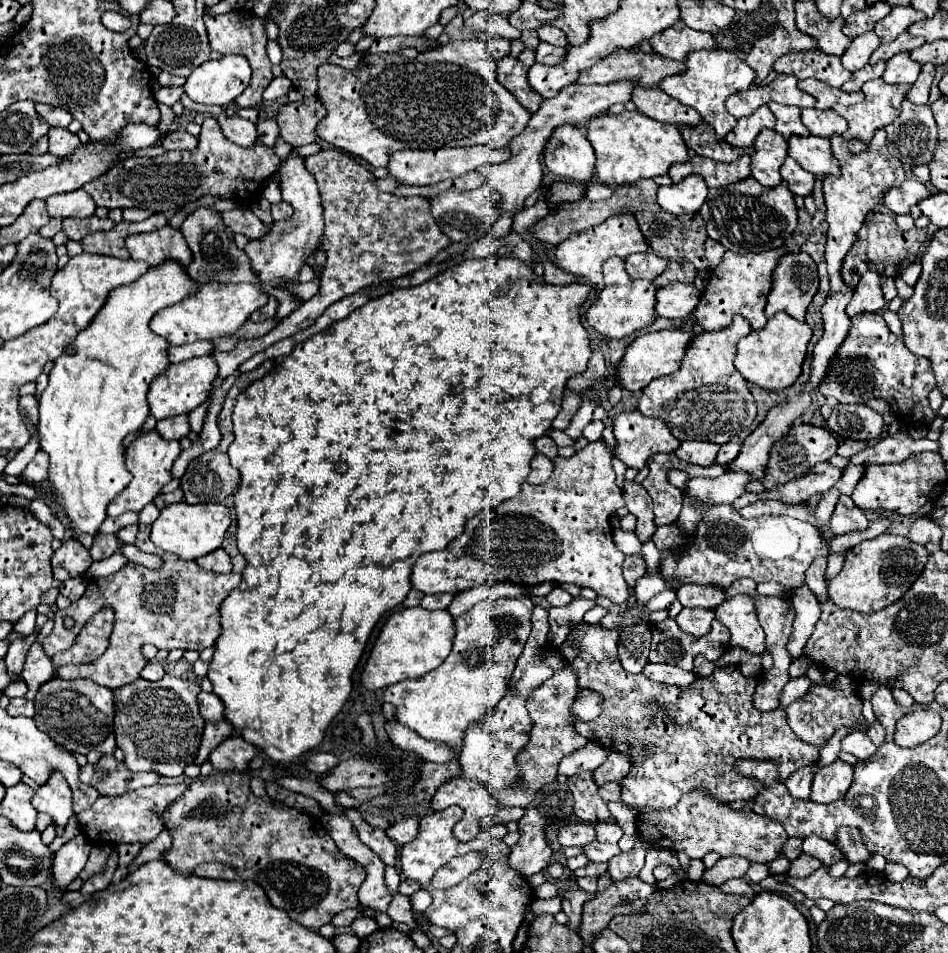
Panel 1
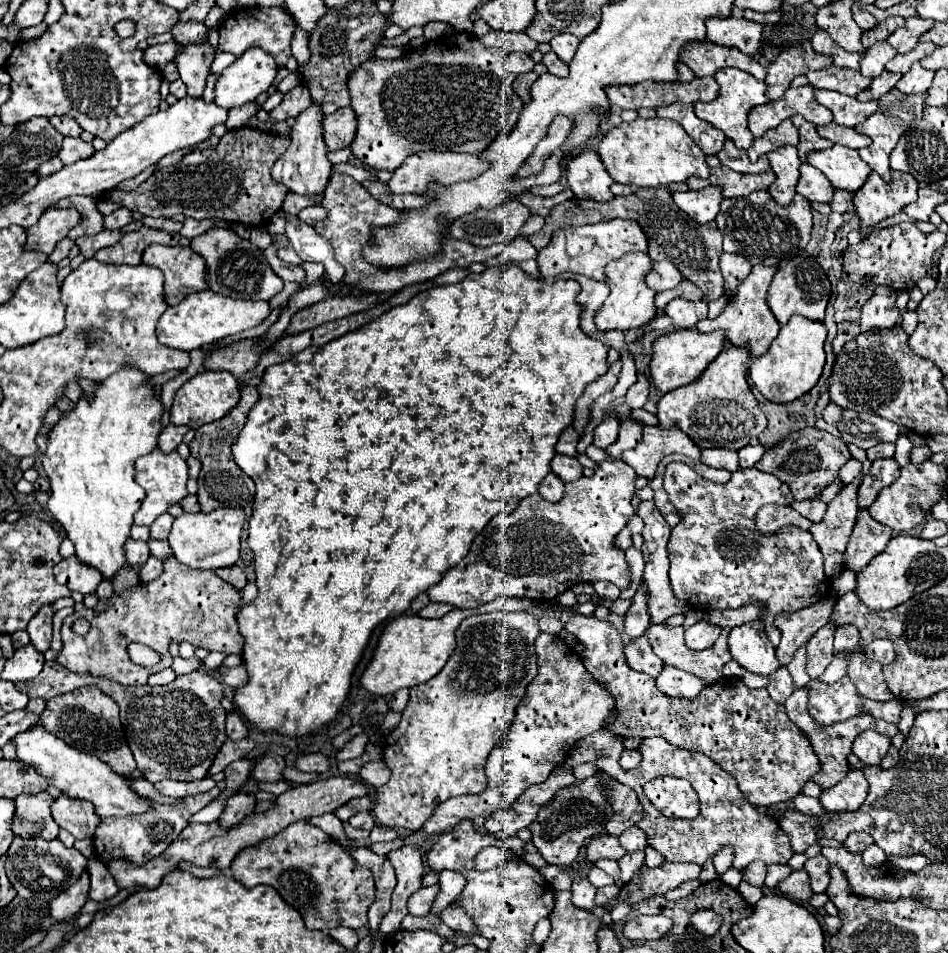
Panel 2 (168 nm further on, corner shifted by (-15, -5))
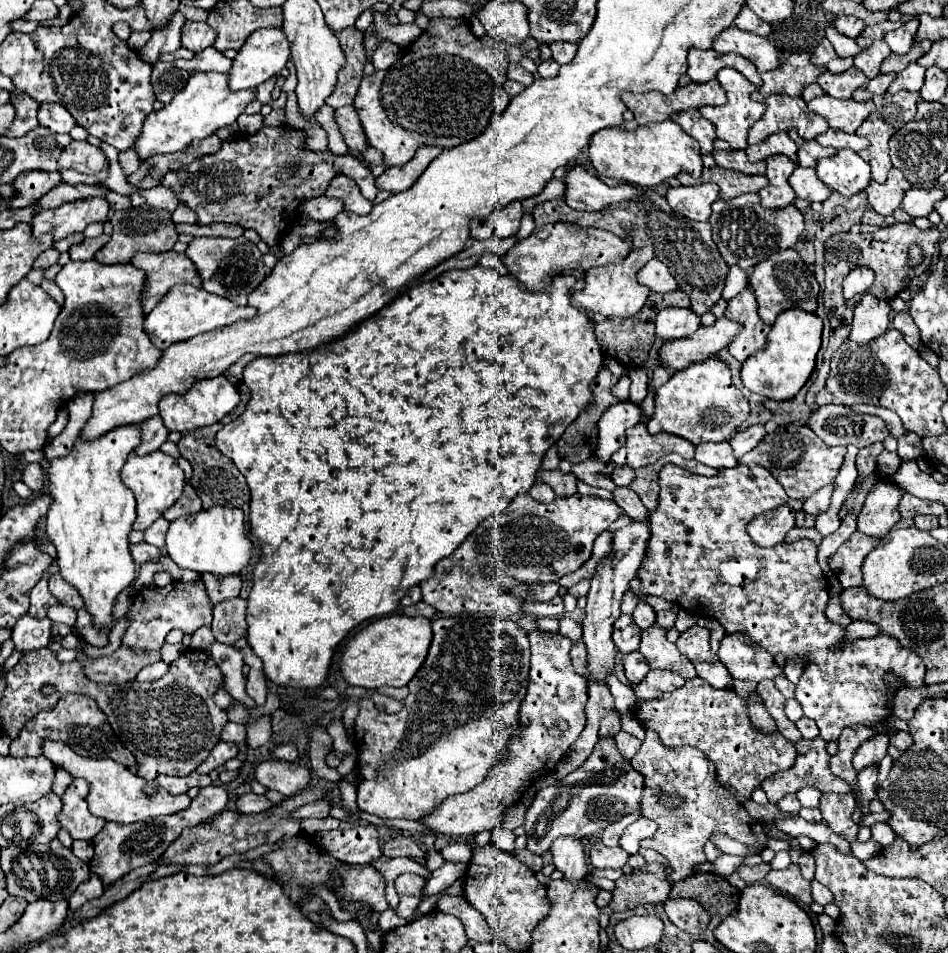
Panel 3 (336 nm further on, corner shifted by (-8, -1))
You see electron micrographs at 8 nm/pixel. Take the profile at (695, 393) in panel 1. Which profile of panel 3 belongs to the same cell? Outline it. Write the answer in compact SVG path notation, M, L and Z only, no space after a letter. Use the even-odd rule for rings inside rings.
M708 358L702 364L692 364L682 372L674 372L672 378L658 388L656 410L646 426L650 434L668 432L690 440L692 444L720 442L732 436L748 414L748 400L732 384L730 368L718 358Z

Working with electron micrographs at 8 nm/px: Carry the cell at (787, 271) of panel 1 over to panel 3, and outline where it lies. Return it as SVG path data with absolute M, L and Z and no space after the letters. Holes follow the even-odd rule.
M792 248L772 254L772 258L756 264L752 268L752 274L748 276L748 286L754 290L758 314L762 322L768 326L772 326L776 316L788 308L802 308L806 312L816 312L816 296L820 290L818 282L814 278L814 272L802 262L802 258Z

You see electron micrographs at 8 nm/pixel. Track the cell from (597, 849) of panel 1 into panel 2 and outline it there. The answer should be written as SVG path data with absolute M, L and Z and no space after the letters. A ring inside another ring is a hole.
M627 852L623 858L619 858L619 868L621 868L621 880L627 882L633 878L633 874L643 866L645 854L643 852Z

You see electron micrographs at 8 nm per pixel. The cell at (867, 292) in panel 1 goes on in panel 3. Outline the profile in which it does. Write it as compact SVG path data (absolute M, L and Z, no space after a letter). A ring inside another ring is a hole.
M864 296L854 304L854 322L850 338L854 342L870 342L890 328L890 304L872 296Z

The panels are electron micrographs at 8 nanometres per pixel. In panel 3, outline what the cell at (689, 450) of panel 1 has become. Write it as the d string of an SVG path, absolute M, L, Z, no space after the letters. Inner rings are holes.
M728 442L698 444L696 446L696 460L698 462L704 462L706 466L712 466L716 470L732 468L732 466L738 464L738 460L732 454L732 446Z

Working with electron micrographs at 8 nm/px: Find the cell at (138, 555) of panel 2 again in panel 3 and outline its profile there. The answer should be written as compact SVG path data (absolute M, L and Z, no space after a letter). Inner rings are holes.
M142 542L142 544L132 544L130 550L132 550L132 556L134 556L134 560L136 560L138 564L144 564L144 562L158 562L158 560L162 560L162 556L164 556L162 550L154 548L154 546L146 544L146 542Z

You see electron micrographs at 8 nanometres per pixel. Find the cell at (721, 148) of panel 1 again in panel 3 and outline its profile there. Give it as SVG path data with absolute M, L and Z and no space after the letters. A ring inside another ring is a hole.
M716 140L714 142L712 156L718 162L718 166L722 166L722 168L736 168L736 170L740 170L744 174L750 174L750 176L764 174L764 170L766 170L766 164L764 162L752 164L746 158L746 152L744 150L732 150L724 140Z

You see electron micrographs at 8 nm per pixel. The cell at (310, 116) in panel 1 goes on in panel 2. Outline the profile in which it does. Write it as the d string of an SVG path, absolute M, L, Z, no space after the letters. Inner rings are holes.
M351 106L339 108L333 114L323 116L321 120L323 126L323 140L327 150L339 150L339 148L347 148L355 136L355 114L351 110Z

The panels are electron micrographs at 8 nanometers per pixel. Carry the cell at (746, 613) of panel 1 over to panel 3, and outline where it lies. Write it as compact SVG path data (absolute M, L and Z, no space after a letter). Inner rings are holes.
M744 634L724 636L718 658L736 680L752 680L758 684L762 680L774 680L782 674L782 668L776 666L772 654L760 650L760 646L750 642Z

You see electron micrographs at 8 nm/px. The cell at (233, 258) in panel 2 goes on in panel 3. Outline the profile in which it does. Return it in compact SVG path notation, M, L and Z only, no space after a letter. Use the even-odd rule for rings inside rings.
M244 236L240 238L194 238L186 250L186 256L194 262L200 278L202 278L202 288L206 292L224 296L228 300L232 300L238 306L246 306L246 298L252 290L256 290L256 286L266 278L266 270L262 264L262 254L258 250L258 246L250 240L246 240Z

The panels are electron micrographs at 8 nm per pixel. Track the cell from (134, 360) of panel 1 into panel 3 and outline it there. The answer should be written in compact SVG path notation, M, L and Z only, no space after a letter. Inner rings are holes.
M120 426L92 442L76 440L68 456L48 462L48 492L54 502L46 516L46 532L50 542L56 546L56 560L62 578L70 582L84 598L84 608L92 614L92 626L104 630L112 628L112 608L118 594L126 590L136 578L136 564L132 560L128 542L128 534L136 520L136 500L132 490L128 490L120 480L120 468L124 466L128 454L136 448L136 444L140 444L138 426Z

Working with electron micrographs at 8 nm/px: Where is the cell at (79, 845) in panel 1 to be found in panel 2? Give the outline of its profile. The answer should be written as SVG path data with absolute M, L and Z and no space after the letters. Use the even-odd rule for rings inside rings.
M85 870L79 882L75 882L65 892L61 892L55 900L51 900L51 916L55 920L63 920L77 914L83 908L87 894L89 894L89 872Z

